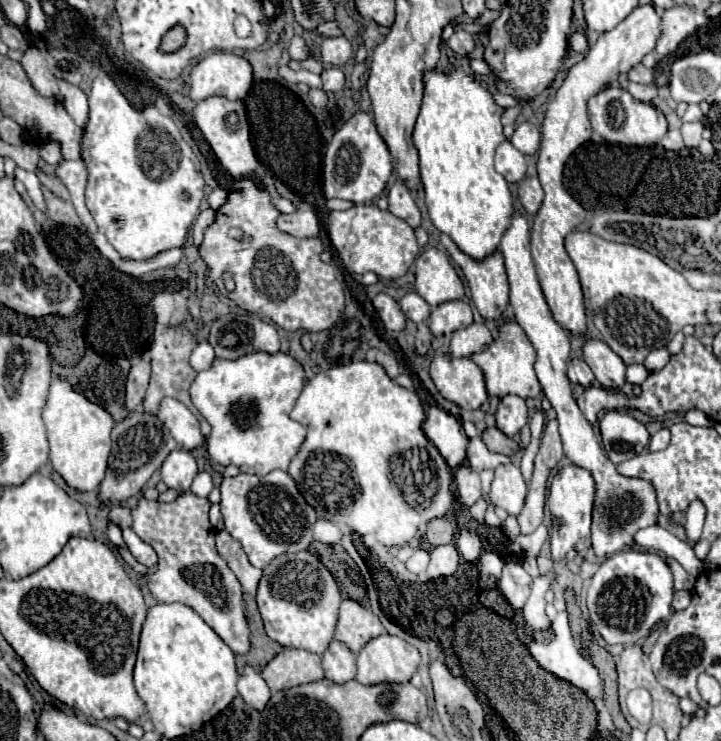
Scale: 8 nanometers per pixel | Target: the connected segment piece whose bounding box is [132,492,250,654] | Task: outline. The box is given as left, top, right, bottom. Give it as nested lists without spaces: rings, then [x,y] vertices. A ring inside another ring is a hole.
[[[192,492],[180,494],[170,504],[140,498],[138,506],[132,510],[132,530],[158,554],[158,570],[148,580],[152,596],[162,604],[180,602],[190,606],[232,648],[234,654],[246,654],[250,650],[250,630],[244,616],[242,586],[216,552],[208,508],[210,502]]]

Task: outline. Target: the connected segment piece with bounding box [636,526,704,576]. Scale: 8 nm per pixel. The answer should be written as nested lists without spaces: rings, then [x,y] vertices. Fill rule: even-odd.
[[[650,526],[650,528],[640,530],[636,534],[636,542],[644,550],[658,552],[658,554],[664,554],[664,556],[678,560],[682,564],[682,568],[692,576],[700,576],[704,572],[704,564],[696,558],[692,544],[678,540],[676,536],[672,536],[662,526]]]

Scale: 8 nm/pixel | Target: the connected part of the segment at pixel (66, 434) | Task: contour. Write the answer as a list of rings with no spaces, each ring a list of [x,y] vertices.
[[[54,378],[48,394],[48,402],[44,408],[44,424],[48,432],[48,444],[50,444],[50,462],[54,470],[64,478],[64,482],[78,492],[92,492],[100,486],[108,456],[110,456],[110,432],[114,426],[112,416],[96,406],[90,404],[82,394],[74,392],[70,384],[64,380]]]

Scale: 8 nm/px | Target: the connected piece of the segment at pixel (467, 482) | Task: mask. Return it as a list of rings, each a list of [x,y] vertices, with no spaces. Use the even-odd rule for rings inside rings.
[[[456,468],[454,470],[454,480],[456,480],[456,486],[458,486],[460,500],[466,506],[472,506],[482,496],[482,492],[480,492],[480,476],[472,468]]]

